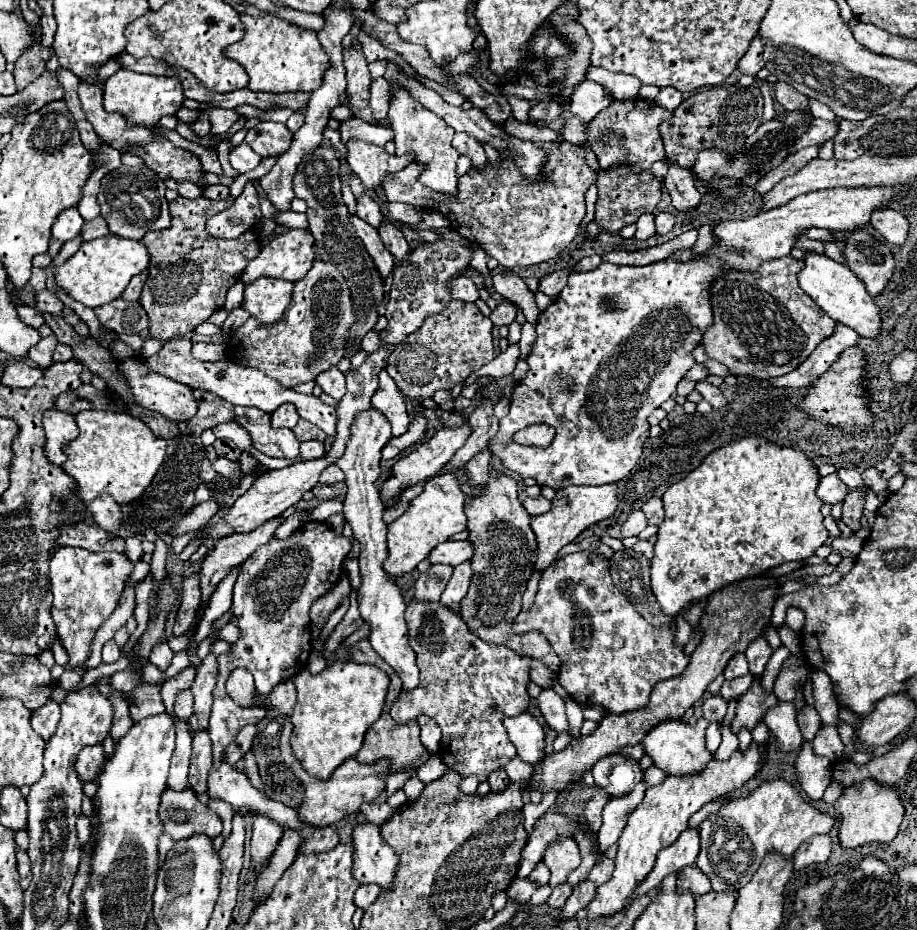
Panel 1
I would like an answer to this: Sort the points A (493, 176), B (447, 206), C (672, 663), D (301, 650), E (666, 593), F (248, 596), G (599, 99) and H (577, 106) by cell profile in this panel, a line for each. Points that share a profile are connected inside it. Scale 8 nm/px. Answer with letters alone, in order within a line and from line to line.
A B
C
D F
E
G H

